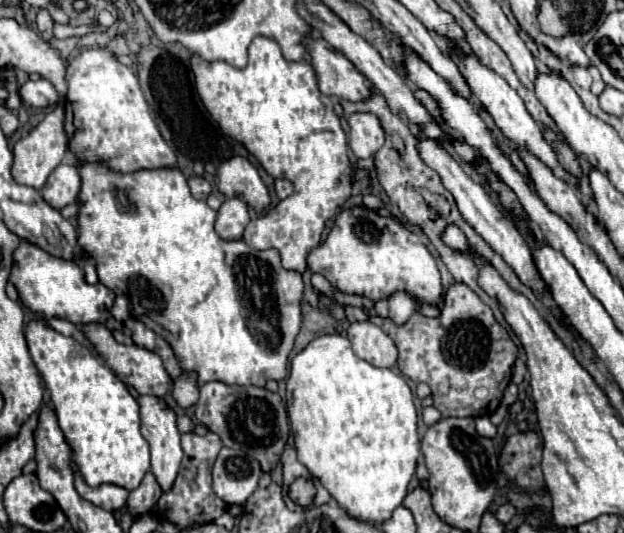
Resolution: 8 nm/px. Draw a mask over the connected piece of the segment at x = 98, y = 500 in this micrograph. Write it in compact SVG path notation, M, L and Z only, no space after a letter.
M74 469L74 485L76 485L76 491L80 493L80 497L84 497L86 501L90 501L106 511L118 511L126 503L126 497L128 497L126 489L112 485L112 483L104 483L98 489L88 487L76 469Z

